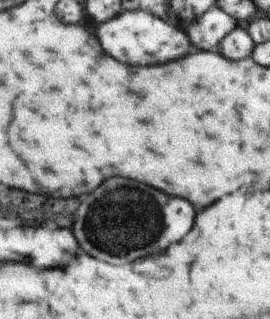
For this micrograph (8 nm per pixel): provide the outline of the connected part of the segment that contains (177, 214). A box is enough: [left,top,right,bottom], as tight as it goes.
[73,178,195,264]

